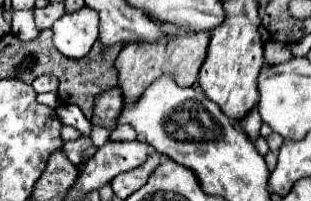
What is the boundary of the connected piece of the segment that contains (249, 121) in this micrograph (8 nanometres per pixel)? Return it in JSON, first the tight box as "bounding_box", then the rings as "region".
{"bounding_box":[239,106,263,140],"region":[[[255,106],[255,108],[251,108],[251,110],[245,114],[245,118],[241,118],[241,120],[239,120],[239,124],[241,124],[241,128],[245,128],[247,136],[249,136],[251,140],[255,140],[255,138],[259,136],[259,128],[261,128],[261,124],[263,124],[263,120],[261,120],[261,116],[259,116],[257,106]]]}

